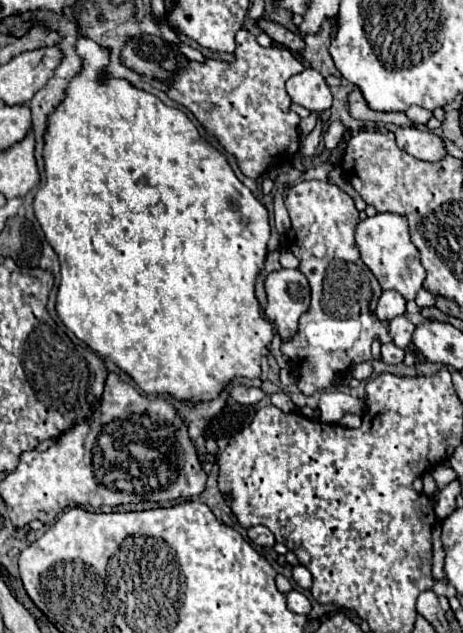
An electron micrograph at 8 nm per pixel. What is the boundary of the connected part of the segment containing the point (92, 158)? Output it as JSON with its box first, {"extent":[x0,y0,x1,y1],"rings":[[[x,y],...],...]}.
{"extent":[34,39,274,403],"rings":[[[80,39],[76,47],[78,47],[78,55],[80,55],[82,61],[84,61],[84,69],[82,69],[80,75],[76,75],[76,77],[70,81],[68,91],[66,91],[66,99],[64,99],[62,105],[54,111],[54,115],[48,119],[48,131],[46,131],[46,135],[44,135],[44,141],[46,141],[46,145],[44,145],[46,185],[44,185],[42,191],[38,191],[36,197],[34,197],[34,213],[36,213],[40,225],[42,225],[44,233],[46,233],[48,243],[54,247],[54,251],[56,251],[56,255],[58,255],[58,259],[60,259],[60,287],[58,287],[58,295],[56,295],[56,311],[58,311],[58,317],[62,319],[62,323],[64,323],[80,341],[84,341],[90,349],[94,349],[96,353],[100,353],[102,357],[106,357],[106,359],[110,359],[114,365],[118,365],[118,367],[146,393],[146,395],[170,395],[170,397],[174,397],[174,399],[178,399],[178,401],[194,401],[194,403],[212,401],[212,399],[216,399],[216,397],[220,395],[220,391],[222,391],[234,377],[250,377],[250,379],[260,377],[260,361],[262,361],[262,357],[264,357],[266,347],[268,347],[270,341],[272,341],[274,325],[272,325],[270,319],[264,319],[264,317],[260,315],[260,303],[258,303],[256,293],[254,293],[256,279],[258,279],[260,271],[264,269],[266,253],[268,253],[268,249],[266,249],[268,239],[270,239],[268,211],[266,211],[266,207],[252,195],[252,191],[250,191],[246,185],[242,185],[242,183],[238,181],[238,177],[234,175],[234,171],[232,171],[232,167],[230,167],[230,163],[228,163],[228,159],[226,159],[226,155],[224,155],[224,153],[218,153],[216,147],[204,143],[204,139],[200,137],[196,125],[188,119],[188,115],[186,115],[182,109],[164,105],[156,95],[150,95],[150,93],[146,93],[146,91],[140,91],[140,89],[132,87],[128,81],[124,81],[124,79],[108,79],[108,81],[102,81],[102,79],[100,79],[100,73],[102,73],[100,69],[102,69],[104,65],[108,65],[108,51],[102,49],[100,45],[96,45],[96,43],[90,41],[90,39]]]}

